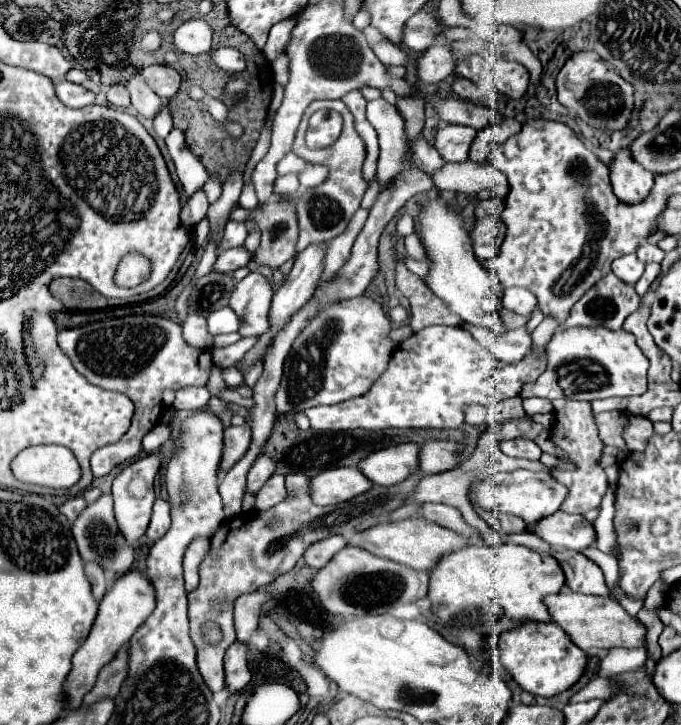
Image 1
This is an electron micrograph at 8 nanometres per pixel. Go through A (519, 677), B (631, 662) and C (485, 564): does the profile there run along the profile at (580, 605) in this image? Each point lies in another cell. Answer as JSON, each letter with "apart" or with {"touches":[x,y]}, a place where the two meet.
{"A":{"touches":[569,637]},"B":{"touches":[626,647]},"C":{"touches":[545,604]}}

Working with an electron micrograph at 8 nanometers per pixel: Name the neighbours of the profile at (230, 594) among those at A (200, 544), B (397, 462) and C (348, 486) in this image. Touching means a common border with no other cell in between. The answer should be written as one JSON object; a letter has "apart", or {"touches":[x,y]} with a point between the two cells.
{"A":{"touches":[199,566]},"B":{"touches":[396,483]},"C":{"touches":[332,504]}}

